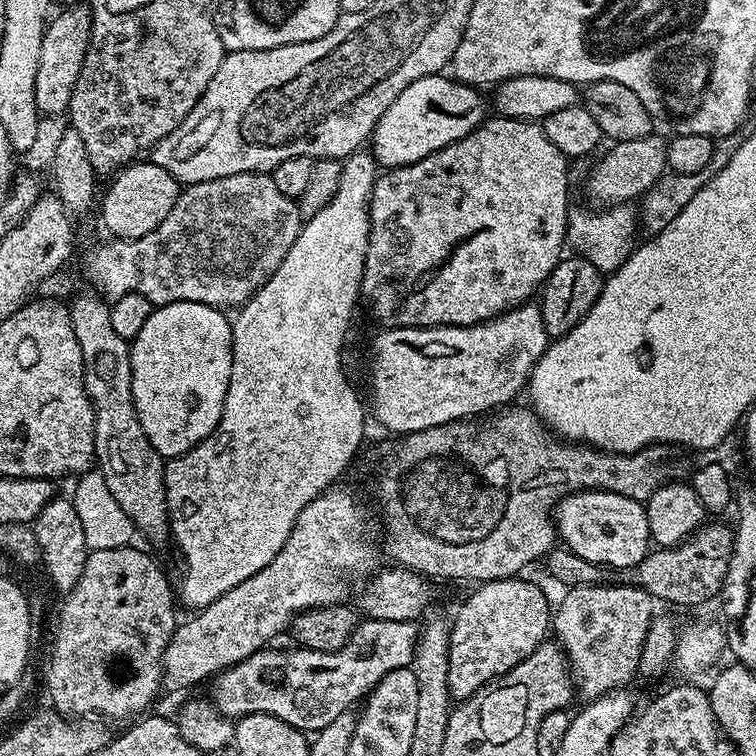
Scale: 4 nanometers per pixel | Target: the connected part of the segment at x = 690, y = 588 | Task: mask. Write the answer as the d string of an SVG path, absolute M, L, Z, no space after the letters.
M708 522L687 536L681 544L649 551L642 562L629 568L605 568L602 564L586 562L586 558L578 558L578 554L574 554L569 548L556 546L548 553L546 565L548 564L549 574L558 583L564 584L565 589L591 584L625 584L631 588L641 588L656 602L665 600L668 604L700 604L711 596L721 595L732 557L733 535L733 529L729 525L727 528L724 524Z

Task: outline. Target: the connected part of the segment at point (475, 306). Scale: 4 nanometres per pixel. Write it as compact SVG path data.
M507 118L485 119L484 123L476 128L470 134L466 134L466 138L462 138L458 142L454 142L450 146L446 146L442 150L438 150L434 154L430 154L426 158L422 158L413 164L407 164L401 168L387 169L383 174L377 175L376 184L372 187L372 197L368 203L368 217L370 218L370 234L368 235L368 253L366 254L366 266L362 274L362 282L360 283L360 294L363 303L368 303L368 308L372 311L374 319L380 323L385 329L390 328L469 328L471 324L487 324L488 321L496 319L497 316L503 316L509 312L511 308L519 308L521 304L531 301L537 295L538 289L543 285L544 279L548 277L554 270L554 266L558 266L562 257L565 255L566 237L568 235L568 218L570 215L570 207L568 208L568 164L569 157L562 154L562 150L558 150L558 146L554 146L554 142L550 142L550 138L546 138L543 127L539 123L530 120L509 120Z

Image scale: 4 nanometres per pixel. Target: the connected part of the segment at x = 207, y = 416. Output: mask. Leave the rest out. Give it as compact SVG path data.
M170 302L153 307L150 318L142 325L142 330L130 341L131 356L129 358L132 367L132 398L136 407L137 420L141 429L145 431L146 438L152 444L154 450L164 458L181 456L189 452L198 442L202 442L218 426L218 418L222 418L222 406L226 398L226 386L230 386L230 366L232 365L232 326L227 316L219 308L211 308L209 304L202 302Z

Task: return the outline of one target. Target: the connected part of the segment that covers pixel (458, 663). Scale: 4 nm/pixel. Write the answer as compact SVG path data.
M513 578L510 580L489 580L481 583L480 588L460 609L456 612L456 621L453 619L450 624L450 646L448 647L448 694L453 701L459 702L468 699L475 692L478 692L484 684L497 680L502 674L506 674L514 666L518 666L518 662L522 662L536 649L539 644L545 643L546 637L550 632L550 608L548 612L548 600L544 597L544 592L536 584L531 584L525 578Z

